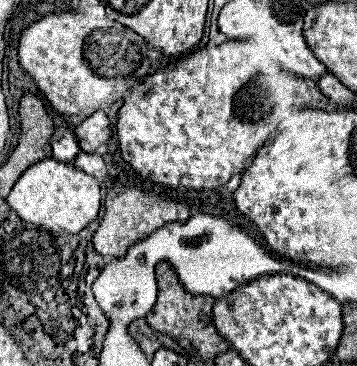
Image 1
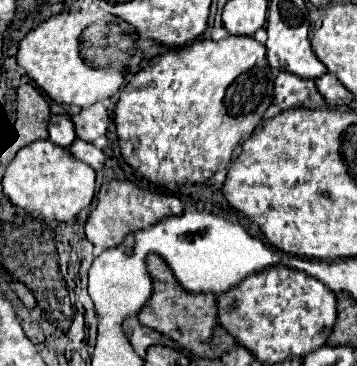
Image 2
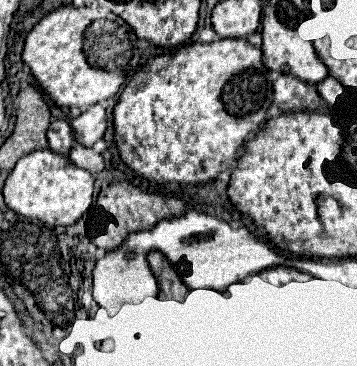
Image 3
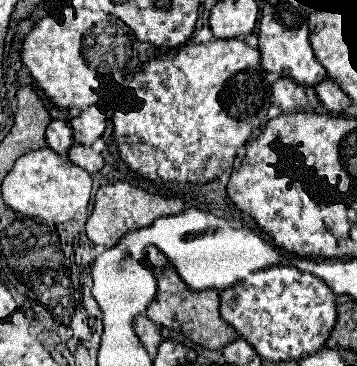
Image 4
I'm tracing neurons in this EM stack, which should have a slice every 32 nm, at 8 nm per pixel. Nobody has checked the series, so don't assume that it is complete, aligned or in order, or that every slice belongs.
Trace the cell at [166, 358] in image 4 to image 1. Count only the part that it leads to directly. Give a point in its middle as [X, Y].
[165, 362]

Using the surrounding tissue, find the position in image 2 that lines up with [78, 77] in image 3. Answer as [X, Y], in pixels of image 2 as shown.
[76, 77]

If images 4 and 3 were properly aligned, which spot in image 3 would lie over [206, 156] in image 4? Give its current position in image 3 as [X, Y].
[204, 155]

